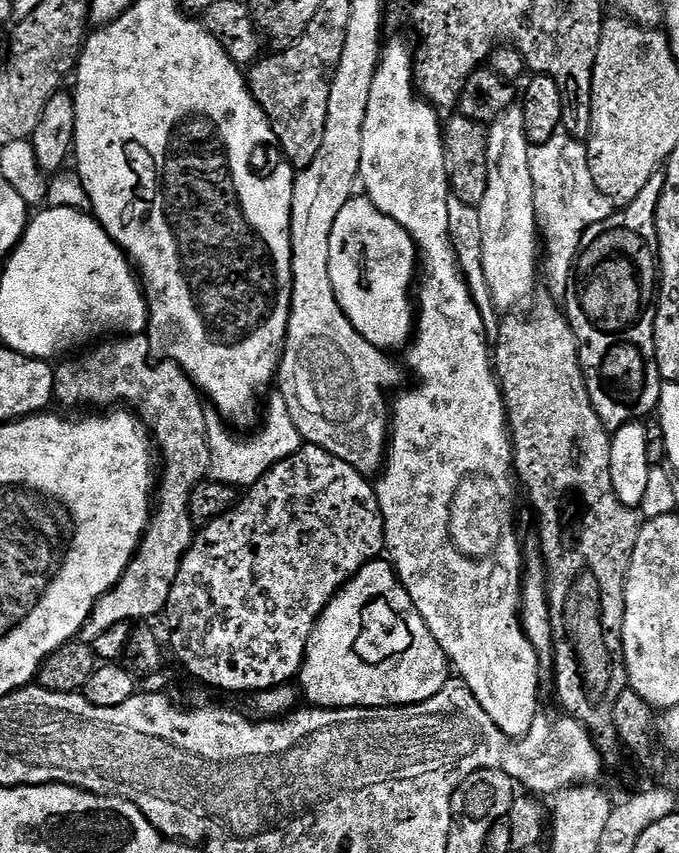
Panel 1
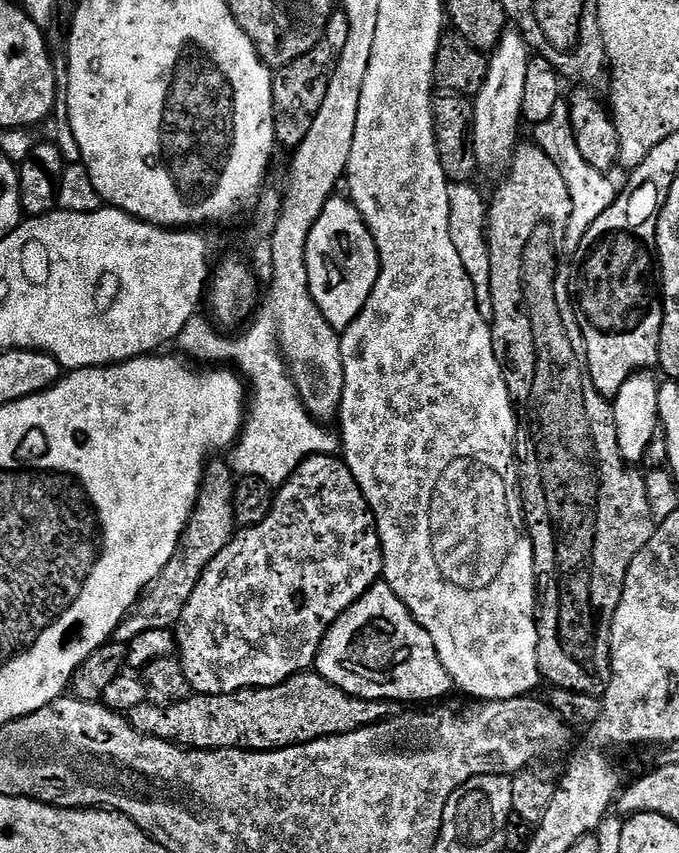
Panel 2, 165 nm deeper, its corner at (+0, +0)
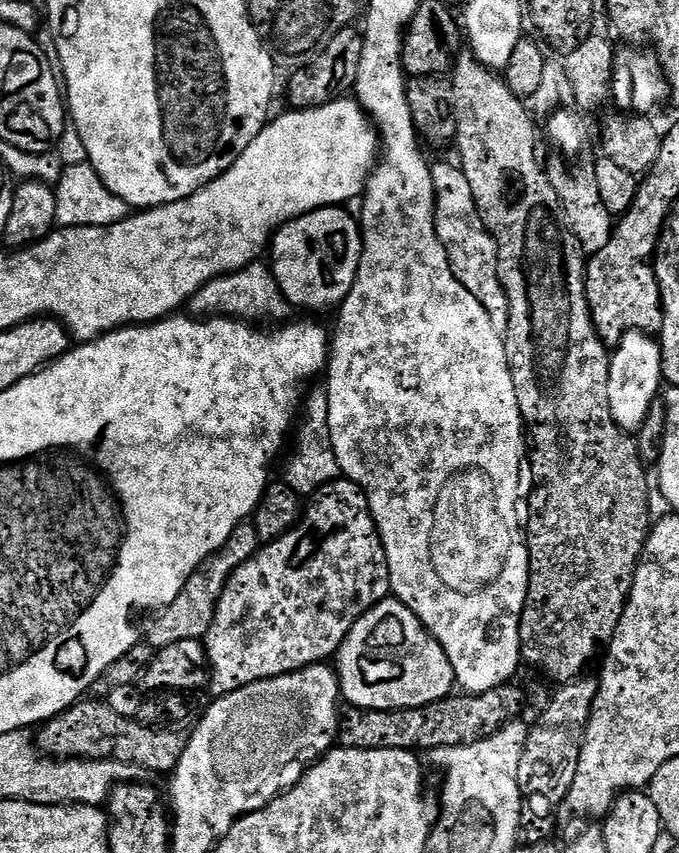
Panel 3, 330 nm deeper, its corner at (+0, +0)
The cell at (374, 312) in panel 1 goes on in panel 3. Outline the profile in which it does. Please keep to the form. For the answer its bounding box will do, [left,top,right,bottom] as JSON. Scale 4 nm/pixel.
[270,207,364,308]

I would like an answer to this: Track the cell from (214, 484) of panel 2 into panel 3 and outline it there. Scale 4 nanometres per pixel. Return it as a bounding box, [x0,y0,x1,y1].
[146,526,262,650]

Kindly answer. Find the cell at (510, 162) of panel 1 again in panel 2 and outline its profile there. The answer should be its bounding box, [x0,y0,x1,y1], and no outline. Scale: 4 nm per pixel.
[472,31,530,172]

